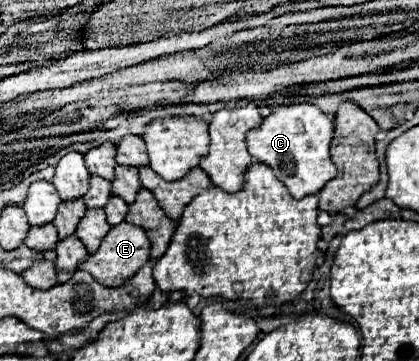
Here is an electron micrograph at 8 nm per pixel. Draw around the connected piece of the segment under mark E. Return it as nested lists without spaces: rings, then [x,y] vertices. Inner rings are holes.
[[[123,222],[123,224],[111,226],[111,230],[103,238],[103,244],[99,246],[99,250],[95,254],[89,254],[87,260],[83,260],[83,264],[79,264],[79,268],[89,272],[103,286],[121,286],[147,260],[149,260],[149,240],[147,240],[143,228],[135,228],[135,224]]]

